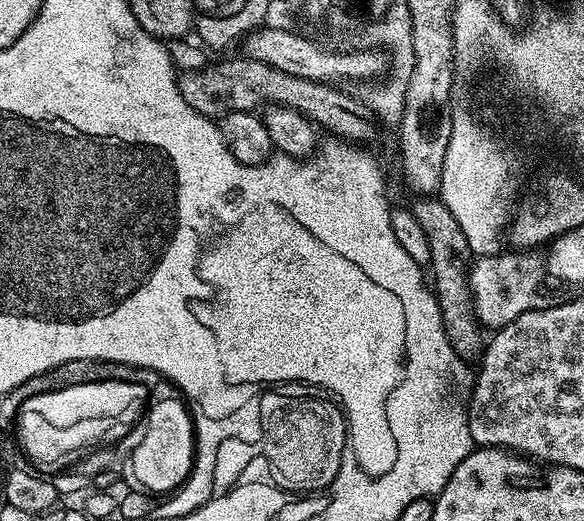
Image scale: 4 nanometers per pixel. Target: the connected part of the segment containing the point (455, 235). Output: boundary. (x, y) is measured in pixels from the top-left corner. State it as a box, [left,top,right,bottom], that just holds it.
[411,196,481,358]

